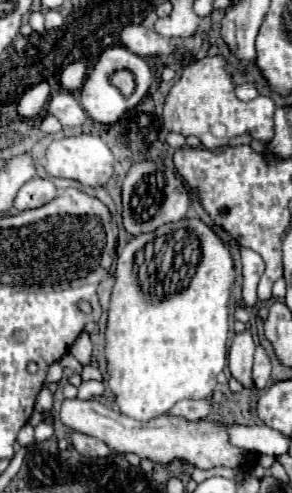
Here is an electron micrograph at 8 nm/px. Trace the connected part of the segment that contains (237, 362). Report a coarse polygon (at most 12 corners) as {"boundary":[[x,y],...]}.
{"boundary":[[235,333],[229,347],[229,369],[251,387],[255,339]]}

